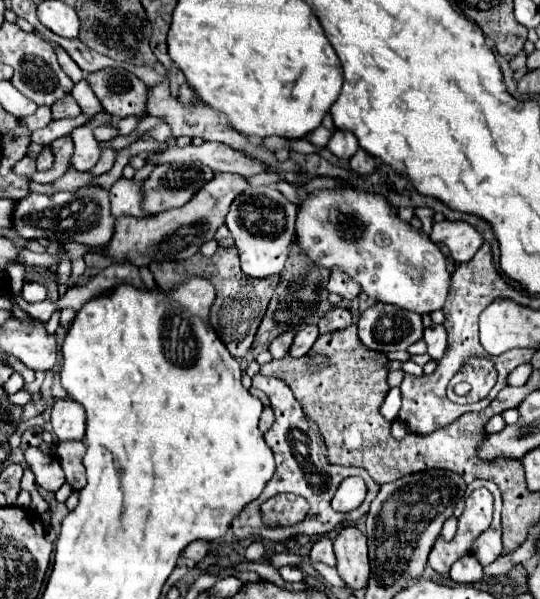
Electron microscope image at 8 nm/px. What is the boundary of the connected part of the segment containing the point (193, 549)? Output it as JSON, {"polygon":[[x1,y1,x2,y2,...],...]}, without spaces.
{"polygon":[[195,540,195,542,191,542,191,544,185,548,183,556,185,556,185,558,191,558,191,560,195,560,195,562,201,562,201,560,207,556,209,548,211,548,211,542,207,542,207,540]]}

